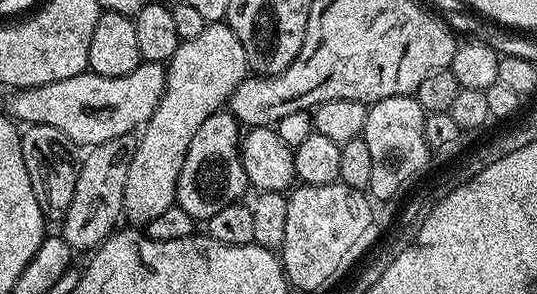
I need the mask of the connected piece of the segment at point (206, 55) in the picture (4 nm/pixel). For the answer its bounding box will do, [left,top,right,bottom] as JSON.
[124,22,250,225]

